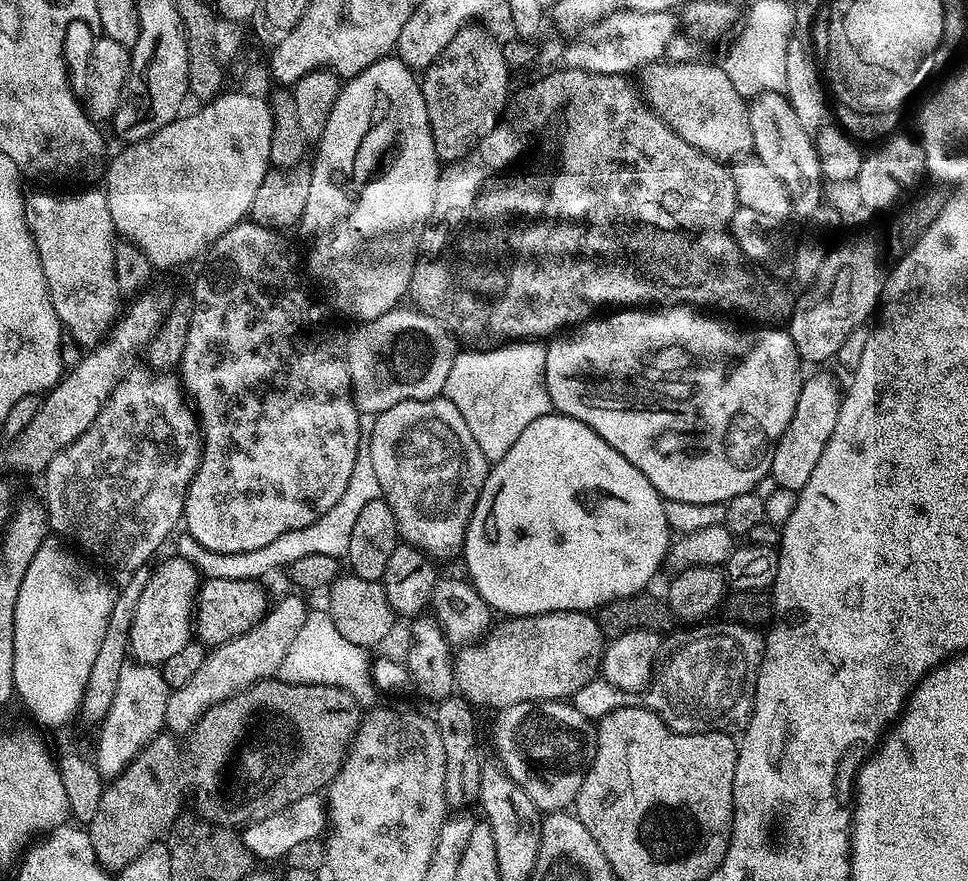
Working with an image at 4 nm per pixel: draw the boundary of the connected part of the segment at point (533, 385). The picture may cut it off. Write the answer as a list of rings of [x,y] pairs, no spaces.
[[[509,342],[498,348],[487,350],[460,350],[454,358],[454,366],[450,366],[450,378],[446,378],[443,395],[466,418],[466,426],[470,426],[470,434],[474,434],[474,442],[478,442],[478,450],[490,462],[498,461],[514,442],[518,442],[522,430],[534,422],[534,418],[542,418],[553,411],[552,399],[548,397],[544,381],[546,366],[546,347],[540,342]]]

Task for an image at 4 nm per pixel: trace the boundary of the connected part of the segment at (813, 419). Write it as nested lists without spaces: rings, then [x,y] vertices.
[[[820,370],[817,376],[803,381],[798,394],[798,406],[794,406],[794,418],[790,418],[790,426],[776,443],[772,459],[771,483],[777,488],[785,488],[799,493],[810,482],[810,474],[818,466],[818,460],[826,450],[826,444],[834,434],[834,426],[838,426],[838,410],[842,399],[842,388],[830,373]]]

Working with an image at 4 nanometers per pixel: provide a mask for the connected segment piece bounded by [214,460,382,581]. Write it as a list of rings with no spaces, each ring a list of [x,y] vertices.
[[[362,460],[362,464],[355,464],[354,474],[350,476],[350,482],[342,498],[337,504],[332,506],[324,515],[311,523],[310,526],[302,530],[288,531],[286,534],[279,535],[278,538],[270,542],[269,546],[262,546],[259,550],[244,551],[242,554],[215,555],[214,562],[217,563],[215,573],[217,575],[227,575],[231,580],[244,581],[261,579],[260,576],[278,568],[287,567],[298,558],[305,557],[306,554],[330,554],[337,558],[347,557],[351,531],[354,530],[355,519],[359,512],[367,503],[382,498],[381,487],[378,478],[375,477],[373,464],[368,464]]]

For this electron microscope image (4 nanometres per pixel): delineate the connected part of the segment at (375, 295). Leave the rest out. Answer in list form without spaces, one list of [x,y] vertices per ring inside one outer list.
[[[385,58],[374,62],[366,70],[351,77],[340,89],[338,102],[334,102],[334,110],[330,110],[330,122],[326,122],[326,130],[318,138],[318,144],[320,144],[320,149],[316,152],[316,161],[311,161],[310,164],[312,170],[310,195],[306,201],[306,210],[298,225],[298,232],[304,235],[304,240],[308,243],[308,268],[312,271],[313,278],[332,295],[333,305],[331,304],[331,307],[337,313],[340,311],[342,315],[356,320],[352,322],[382,318],[382,314],[386,314],[403,301],[400,300],[403,296],[405,299],[409,295],[408,287],[412,281],[412,271],[416,265],[425,227],[432,219],[434,194],[438,190],[438,178],[442,171],[441,161],[436,158],[432,127],[426,114],[426,102],[420,89],[417,73],[406,67],[399,58]]]

